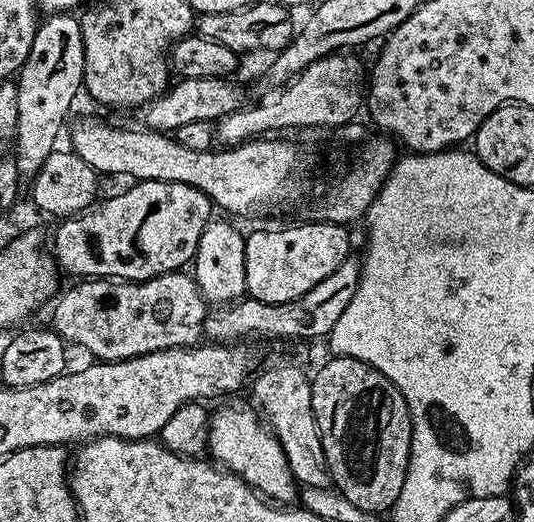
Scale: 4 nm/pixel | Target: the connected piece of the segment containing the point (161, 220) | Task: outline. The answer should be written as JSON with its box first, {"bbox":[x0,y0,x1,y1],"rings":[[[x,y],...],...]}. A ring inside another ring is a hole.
{"bbox":[51,180,213,283],"rings":[[[177,180],[138,181],[130,186],[126,193],[110,201],[102,200],[96,207],[58,224],[61,226],[53,237],[51,253],[64,272],[66,269],[74,273],[77,279],[120,279],[136,283],[157,277],[160,273],[176,272],[196,256],[201,233],[213,217],[213,204],[206,193]]]}

